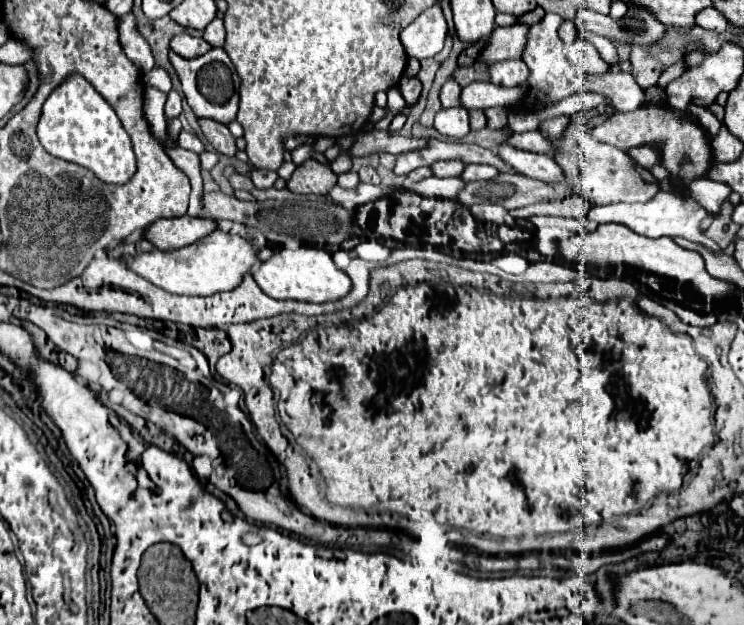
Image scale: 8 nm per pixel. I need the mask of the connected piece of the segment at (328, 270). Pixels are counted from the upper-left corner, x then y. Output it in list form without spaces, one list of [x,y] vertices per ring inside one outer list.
[[[303,246],[297,250],[289,250],[289,248],[279,250],[273,258],[261,262],[253,270],[253,278],[267,296],[279,300],[323,304],[323,302],[341,300],[351,290],[351,278],[335,266],[329,252],[319,248],[303,248]]]

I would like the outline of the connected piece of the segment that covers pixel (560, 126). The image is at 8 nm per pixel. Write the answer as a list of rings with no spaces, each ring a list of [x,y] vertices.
[[[555,116],[555,118],[539,122],[539,130],[545,132],[545,134],[549,134],[549,138],[559,140],[559,138],[563,138],[563,132],[569,126],[569,122],[571,122],[569,116]]]

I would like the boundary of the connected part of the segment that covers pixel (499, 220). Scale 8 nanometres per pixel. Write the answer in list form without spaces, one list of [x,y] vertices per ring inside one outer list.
[[[483,202],[477,206],[471,206],[471,212],[473,212],[473,218],[477,218],[477,222],[497,224],[497,226],[505,224],[505,216],[507,216],[507,210],[493,202]]]

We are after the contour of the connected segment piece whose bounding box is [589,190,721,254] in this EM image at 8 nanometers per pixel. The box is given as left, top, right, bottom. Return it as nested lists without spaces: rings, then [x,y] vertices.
[[[659,190],[657,198],[653,198],[653,202],[643,202],[643,204],[605,204],[605,206],[595,206],[591,212],[589,212],[589,218],[595,220],[597,224],[609,224],[609,222],[615,222],[615,224],[623,224],[627,228],[631,228],[633,232],[637,234],[643,234],[643,236],[649,236],[649,238],[659,238],[659,236],[669,236],[669,238],[675,238],[675,236],[683,236],[691,242],[699,242],[703,244],[705,248],[713,250],[715,252],[721,252],[721,248],[705,238],[701,232],[699,232],[699,222],[703,218],[716,218],[717,214],[707,214],[703,210],[703,206],[699,202],[695,202],[691,196],[687,194],[679,194],[679,192],[665,192],[665,190]]]

